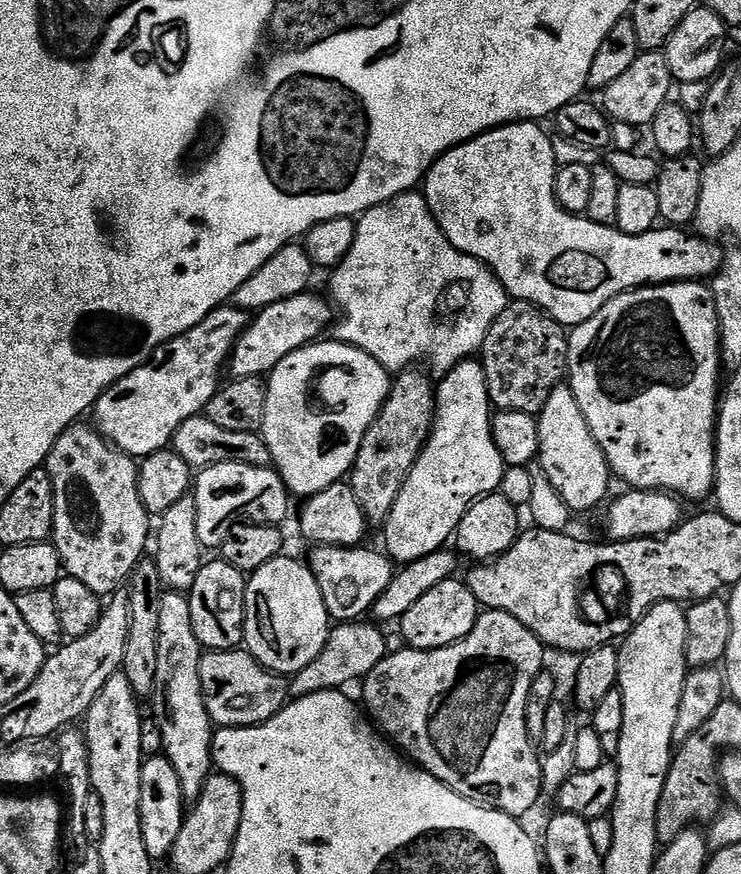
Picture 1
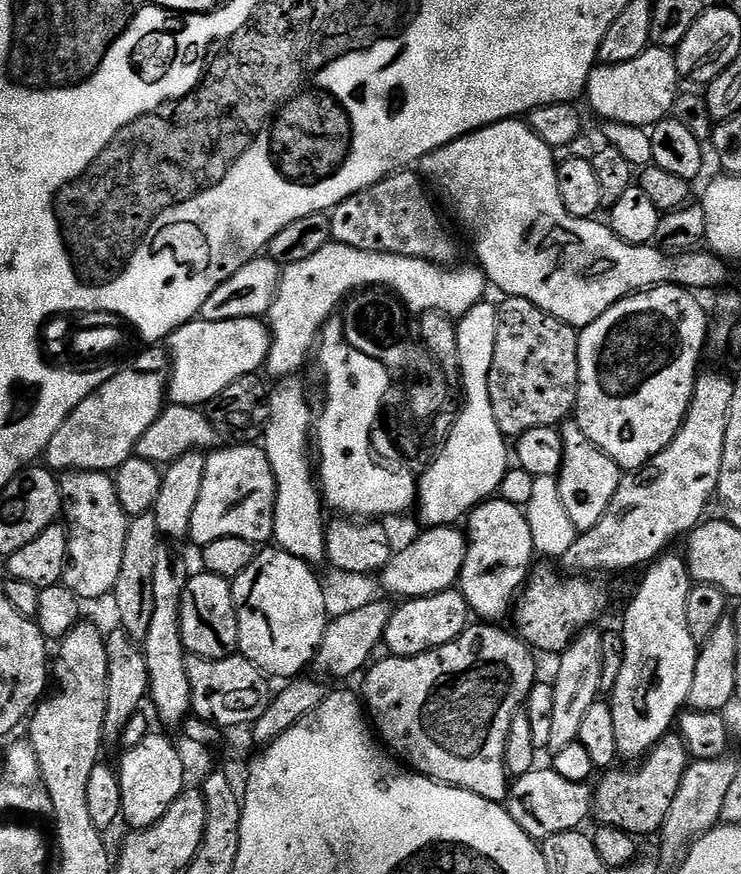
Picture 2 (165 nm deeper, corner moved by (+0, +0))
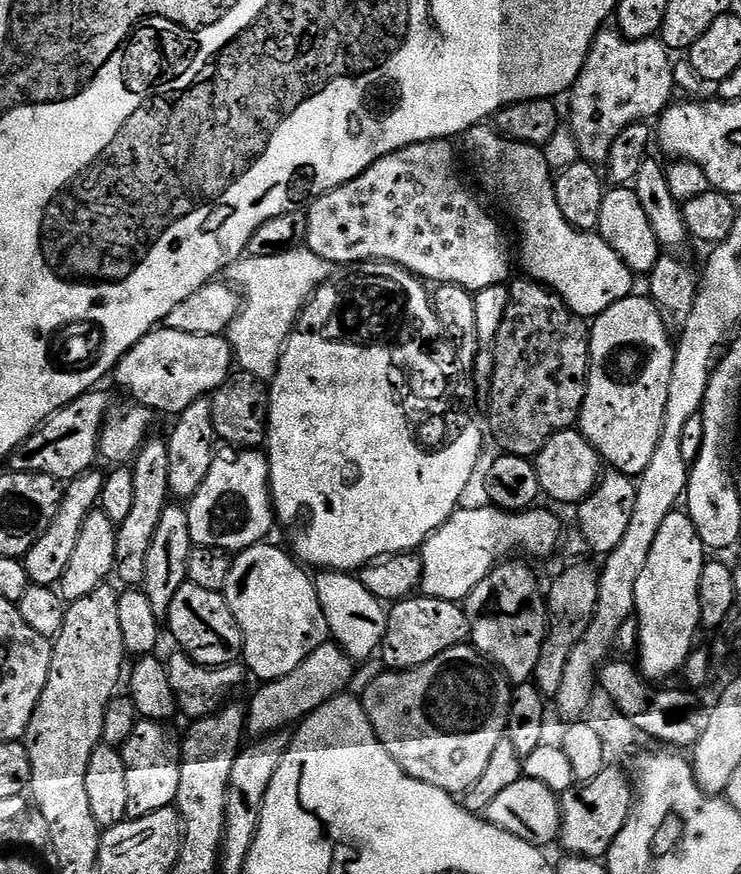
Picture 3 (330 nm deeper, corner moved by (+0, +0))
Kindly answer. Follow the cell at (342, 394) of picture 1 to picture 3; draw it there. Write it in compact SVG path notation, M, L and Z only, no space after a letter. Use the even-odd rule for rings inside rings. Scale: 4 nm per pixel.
M321 571L315 577L318 602L326 618L329 637L347 652L354 662L368 660L372 651L379 649L384 642L388 614L385 605L366 586L362 586L359 575L347 572Z

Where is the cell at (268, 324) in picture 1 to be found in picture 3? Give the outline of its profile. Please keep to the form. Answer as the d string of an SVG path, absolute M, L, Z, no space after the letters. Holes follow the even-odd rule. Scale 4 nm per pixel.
M163 326L157 327L142 337L125 356L117 362L114 377L129 392L135 403L143 408L150 408L157 414L172 412L179 414L186 411L194 402L205 399L226 382L233 371L234 357L232 348L224 336L203 336L202 334L182 334L182 330L174 330Z

